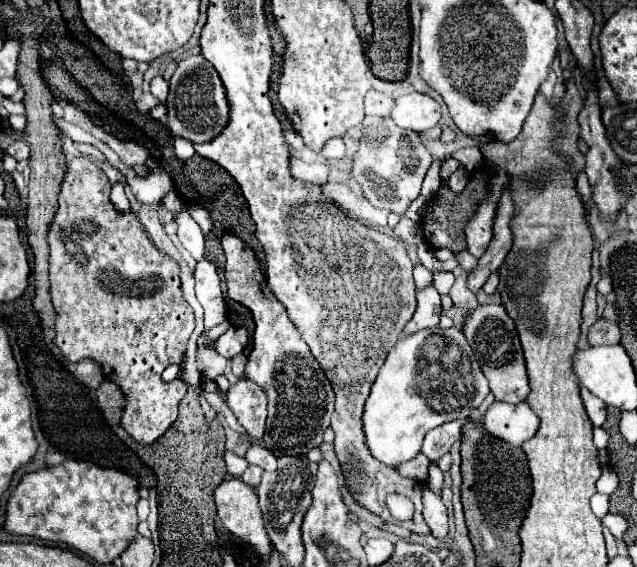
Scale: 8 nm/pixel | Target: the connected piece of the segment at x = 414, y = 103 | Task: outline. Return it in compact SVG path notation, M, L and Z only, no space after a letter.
M408 93L396 101L396 111L392 111L392 119L402 129L412 131L428 131L440 121L440 105L426 93Z

